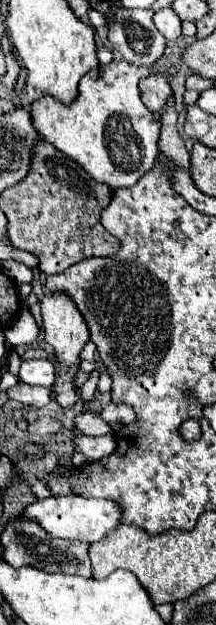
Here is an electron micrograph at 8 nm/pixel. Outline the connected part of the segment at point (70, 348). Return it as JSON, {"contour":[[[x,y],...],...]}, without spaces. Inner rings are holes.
{"contour":[[[54,293],[54,295],[44,295],[44,299],[42,299],[42,331],[44,331],[44,341],[54,347],[54,355],[58,361],[56,381],[52,385],[54,399],[60,407],[70,409],[78,401],[74,381],[76,381],[76,373],[80,369],[80,351],[82,351],[84,343],[90,339],[88,327],[84,325],[84,317],[80,317],[80,313],[76,313],[76,305],[72,305],[72,301],[68,301],[68,297],[64,297],[64,293]]]}

